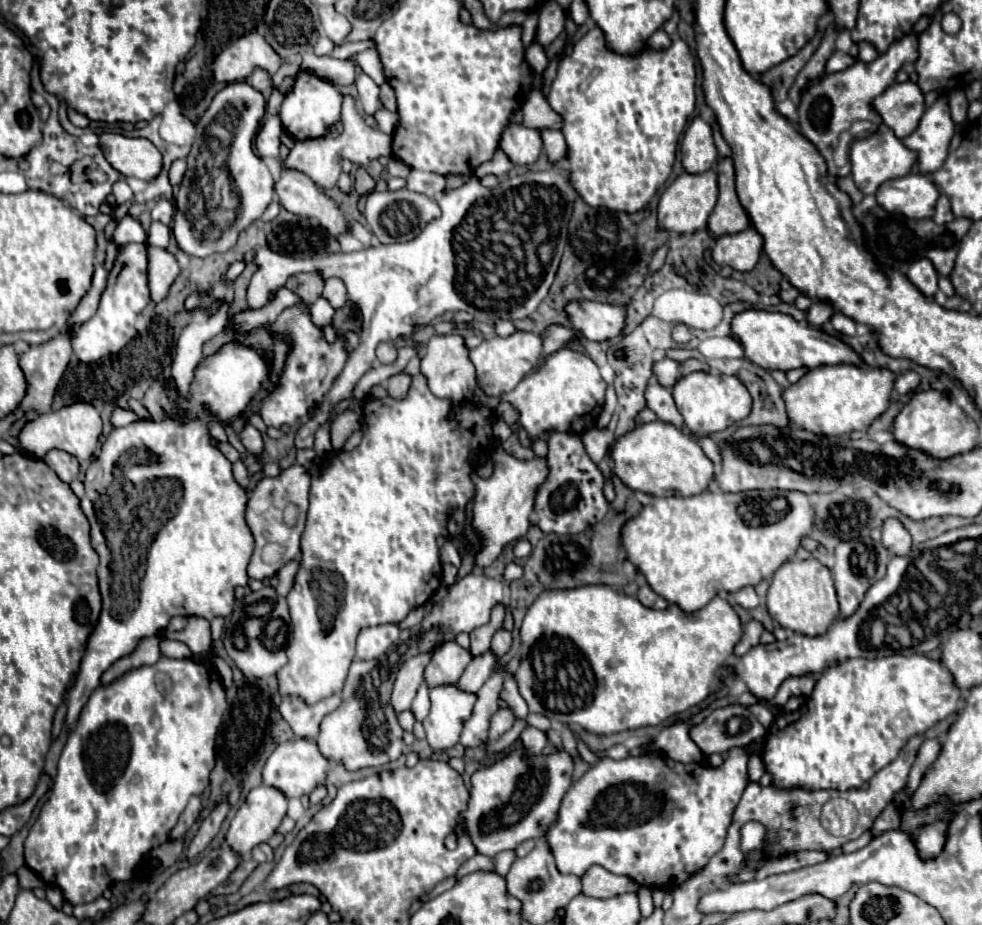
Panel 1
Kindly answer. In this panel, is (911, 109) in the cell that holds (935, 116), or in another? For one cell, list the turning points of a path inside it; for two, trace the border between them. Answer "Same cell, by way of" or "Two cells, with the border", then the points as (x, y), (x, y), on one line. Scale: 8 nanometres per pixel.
Two cells, with the border (902, 139), (911, 134), (919, 125), (919, 120), (925, 113), (926, 108)

